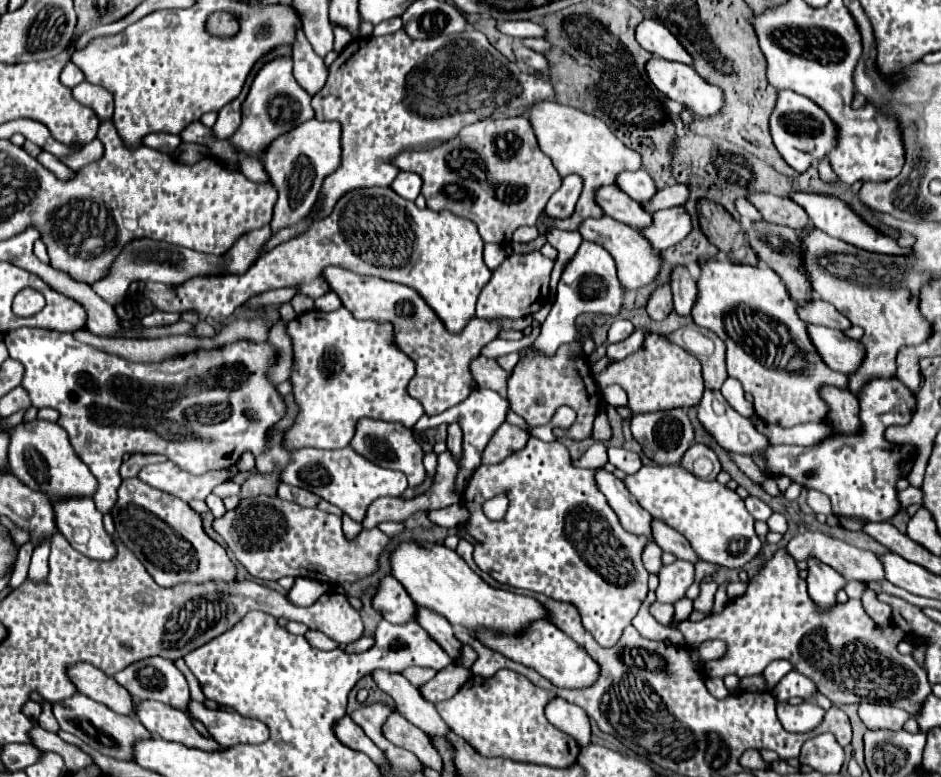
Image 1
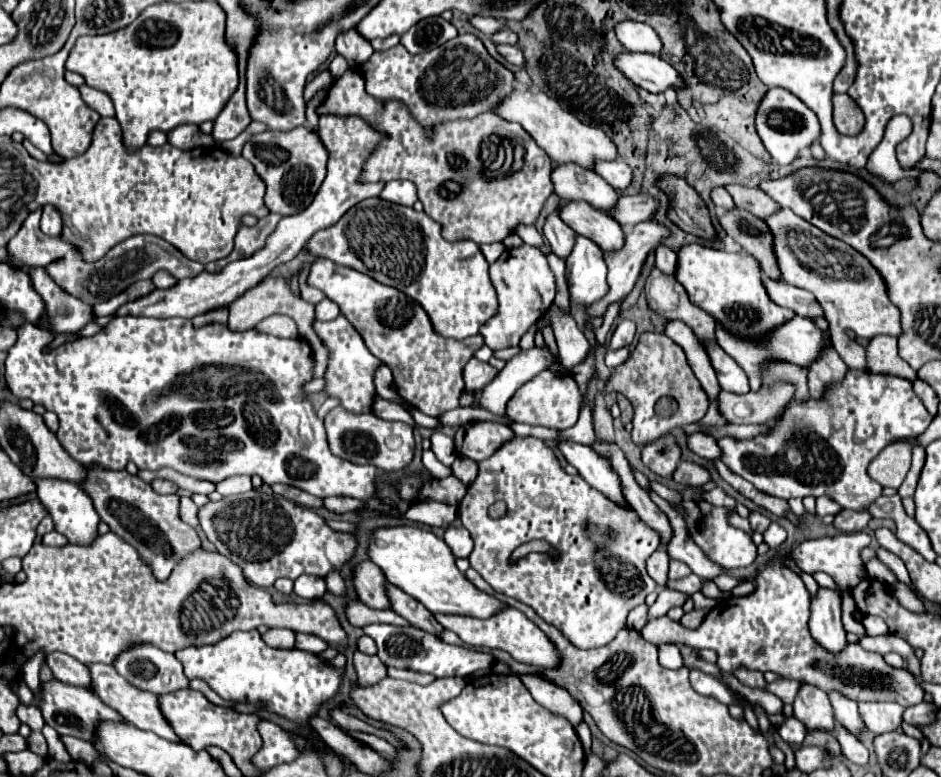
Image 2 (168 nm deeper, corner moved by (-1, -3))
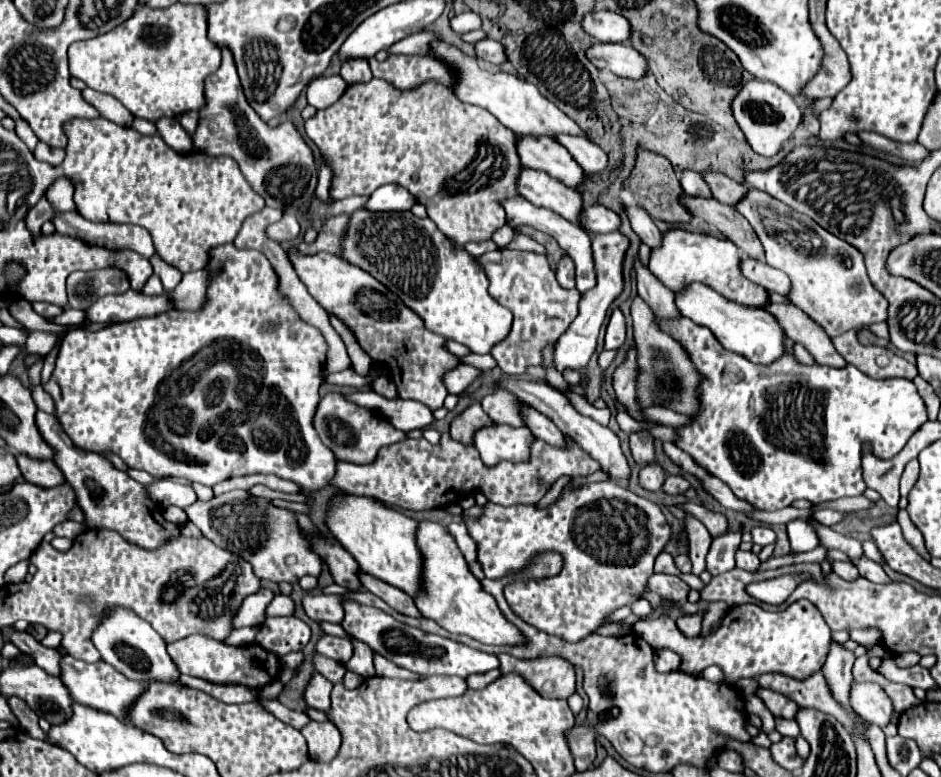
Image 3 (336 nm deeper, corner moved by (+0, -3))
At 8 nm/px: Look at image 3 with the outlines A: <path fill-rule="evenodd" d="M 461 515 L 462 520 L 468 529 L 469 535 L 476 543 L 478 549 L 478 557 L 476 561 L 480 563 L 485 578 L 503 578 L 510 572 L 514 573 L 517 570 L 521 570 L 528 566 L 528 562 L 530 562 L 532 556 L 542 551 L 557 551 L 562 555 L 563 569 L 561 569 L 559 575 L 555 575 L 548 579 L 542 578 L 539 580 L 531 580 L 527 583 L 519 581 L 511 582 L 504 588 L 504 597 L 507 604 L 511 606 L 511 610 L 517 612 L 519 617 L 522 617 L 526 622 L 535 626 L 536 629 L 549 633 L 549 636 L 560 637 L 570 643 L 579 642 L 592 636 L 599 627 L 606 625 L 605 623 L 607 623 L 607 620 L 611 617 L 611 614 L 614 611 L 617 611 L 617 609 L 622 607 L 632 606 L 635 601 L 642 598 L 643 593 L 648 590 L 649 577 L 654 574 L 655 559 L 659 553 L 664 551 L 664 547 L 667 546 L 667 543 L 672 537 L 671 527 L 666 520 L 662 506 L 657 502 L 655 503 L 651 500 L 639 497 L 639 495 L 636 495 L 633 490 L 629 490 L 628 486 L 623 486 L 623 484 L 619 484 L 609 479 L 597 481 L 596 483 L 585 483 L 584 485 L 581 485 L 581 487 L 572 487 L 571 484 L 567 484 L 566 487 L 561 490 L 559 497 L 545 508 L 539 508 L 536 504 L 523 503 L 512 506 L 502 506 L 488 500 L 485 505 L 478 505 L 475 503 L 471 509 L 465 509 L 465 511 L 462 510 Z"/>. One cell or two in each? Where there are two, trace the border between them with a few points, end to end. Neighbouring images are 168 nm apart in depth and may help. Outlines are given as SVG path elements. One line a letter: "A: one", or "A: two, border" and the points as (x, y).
A: one

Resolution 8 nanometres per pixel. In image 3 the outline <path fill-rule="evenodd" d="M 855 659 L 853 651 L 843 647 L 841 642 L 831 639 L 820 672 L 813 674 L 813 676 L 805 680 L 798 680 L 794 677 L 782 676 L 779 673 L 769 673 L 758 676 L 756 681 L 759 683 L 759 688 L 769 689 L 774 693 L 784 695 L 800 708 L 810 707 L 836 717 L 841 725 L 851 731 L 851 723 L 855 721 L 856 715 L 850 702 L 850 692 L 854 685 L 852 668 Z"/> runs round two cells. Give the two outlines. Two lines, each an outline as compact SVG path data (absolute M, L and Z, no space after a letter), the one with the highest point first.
M831 639L820 669L826 685L829 686L830 695L852 717L856 715L850 702L850 692L854 685L852 668L855 659L853 651L843 647L841 642Z
M817 672L805 680L782 676L779 673L769 673L758 676L756 681L759 683L759 688L784 695L800 708L810 707L836 717L841 725L851 731L851 723L855 721L855 717L845 712L841 705L833 699L821 672Z

